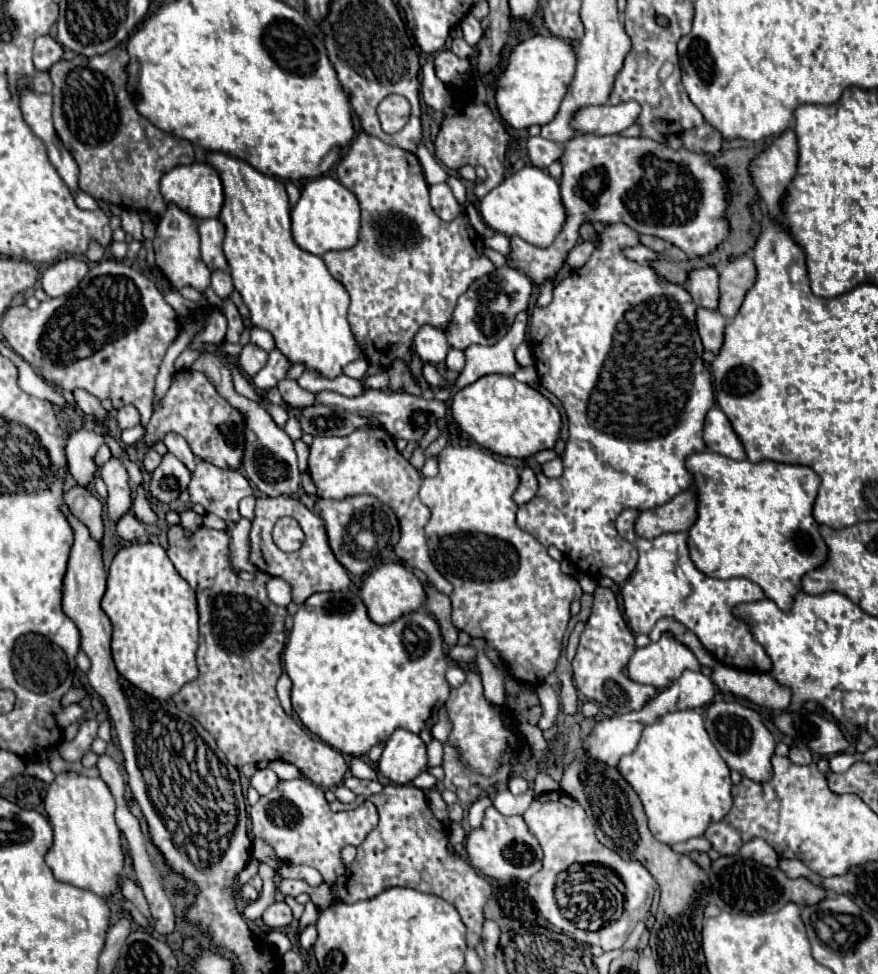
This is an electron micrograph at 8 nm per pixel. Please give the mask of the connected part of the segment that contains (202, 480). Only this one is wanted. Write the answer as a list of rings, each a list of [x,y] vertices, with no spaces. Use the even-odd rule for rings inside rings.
[[[199,461],[189,483],[189,495],[193,503],[201,503],[207,513],[215,513],[227,523],[237,523],[239,501],[253,497],[251,483],[239,471],[223,471],[207,461]]]

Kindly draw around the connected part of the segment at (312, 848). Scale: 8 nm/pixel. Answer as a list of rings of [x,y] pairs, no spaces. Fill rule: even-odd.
[[[305,777],[281,781],[277,789],[259,797],[249,811],[249,817],[253,835],[267,841],[283,863],[309,865],[317,869],[327,883],[335,883],[347,869],[341,859],[341,849],[345,845],[359,845],[365,839],[365,833],[377,825],[377,809],[373,809],[371,801],[365,801],[355,811],[333,813],[325,801],[323,789]]]

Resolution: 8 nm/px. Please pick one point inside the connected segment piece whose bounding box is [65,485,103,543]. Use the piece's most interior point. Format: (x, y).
(86, 507)

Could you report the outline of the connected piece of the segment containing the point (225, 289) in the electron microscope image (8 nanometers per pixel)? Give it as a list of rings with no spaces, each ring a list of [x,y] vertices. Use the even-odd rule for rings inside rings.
[[[213,271],[211,275],[211,289],[221,297],[227,299],[233,293],[233,281],[227,271]]]

